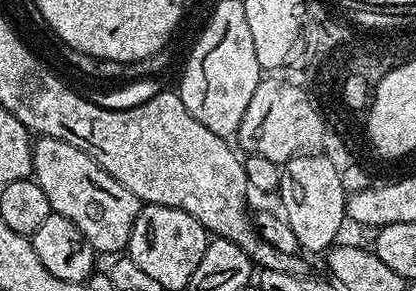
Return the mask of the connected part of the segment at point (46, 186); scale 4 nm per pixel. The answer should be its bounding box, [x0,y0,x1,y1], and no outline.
[31,137,143,256]

